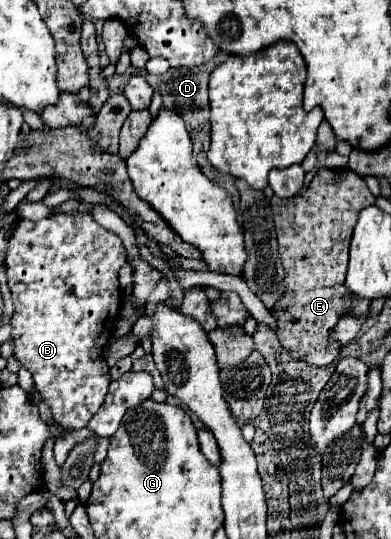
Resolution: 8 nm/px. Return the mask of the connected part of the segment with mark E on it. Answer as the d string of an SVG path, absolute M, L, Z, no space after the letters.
M348 168L318 170L304 194L298 194L292 198L272 198L276 236L278 236L276 240L278 240L280 260L284 266L284 286L286 286L286 292L278 300L278 306L272 310L272 314L276 318L276 336L282 348L290 352L294 360L302 360L314 366L328 366L330 362L336 360L340 352L340 344L332 340L332 330L338 318L342 316L342 312L350 310L354 318L368 316L370 302L346 292L344 280L348 270L348 244L354 230L356 214L370 204L374 204L374 194L368 190L364 180Z

